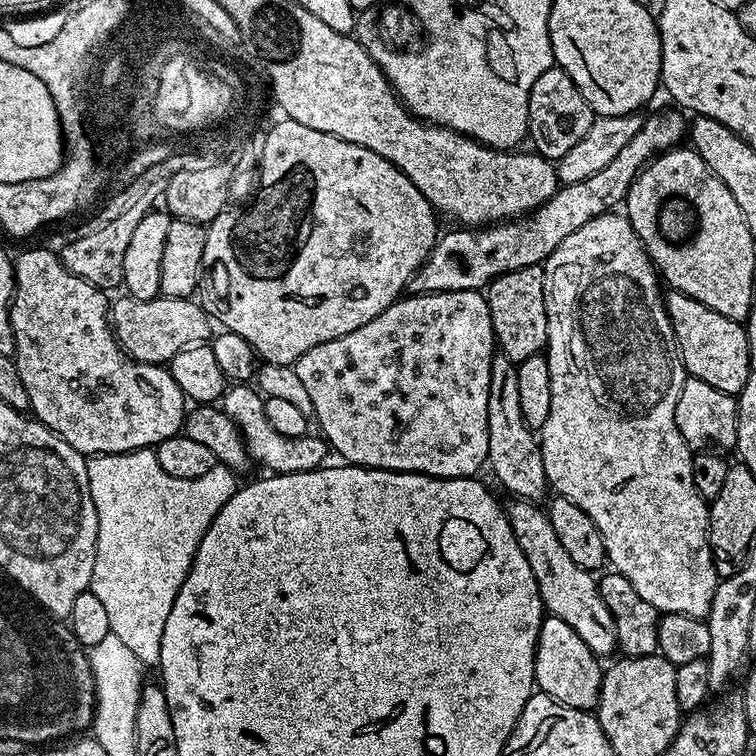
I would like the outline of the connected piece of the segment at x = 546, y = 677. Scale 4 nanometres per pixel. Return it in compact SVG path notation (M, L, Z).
M548 614L540 622L540 633L536 639L536 678L535 687L541 692L545 692L550 698L554 698L559 704L565 704L571 708L583 708L592 710L597 707L600 701L600 688L603 685L604 672L601 661L562 622L562 618Z

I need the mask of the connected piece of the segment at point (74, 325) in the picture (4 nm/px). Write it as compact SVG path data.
M32 248L24 252L14 260L14 275L16 277L16 295L12 298L12 333L16 338L16 350L14 359L16 369L22 378L22 386L26 386L28 395L28 407L31 415L40 420L50 430L54 430L74 450L78 450L85 458L93 456L109 456L119 452L139 452L151 449L161 444L166 438L177 435L186 423L186 397L180 389L178 382L172 377L171 371L162 364L147 364L141 360L133 360L124 351L121 343L116 338L110 323L110 300L101 289L96 288L90 282L78 278L78 274L72 274L61 262L59 255L48 248Z

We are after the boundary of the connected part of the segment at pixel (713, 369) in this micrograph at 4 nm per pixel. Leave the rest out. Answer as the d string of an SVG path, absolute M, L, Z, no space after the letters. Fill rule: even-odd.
M675 290L667 293L666 303L685 373L714 386L714 390L722 390L731 396L740 393L750 374L747 327L741 321L726 318L710 310L710 306L702 306L702 302Z

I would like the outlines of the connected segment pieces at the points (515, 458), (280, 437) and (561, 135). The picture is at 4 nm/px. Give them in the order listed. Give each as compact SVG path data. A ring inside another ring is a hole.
M497 354L492 358L490 372L490 398L488 399L488 459L497 480L513 497L522 500L543 501L544 491L550 485L546 478L546 466L542 462L540 441L537 433L526 422L522 414L518 394L516 364L506 355Z
M236 382L225 391L222 397L222 407L225 413L236 424L240 425L240 431L244 433L245 441L251 453L260 463L268 467L267 471L272 474L282 472L312 472L321 467L324 460L330 456L330 445L323 435L309 434L298 438L289 438L287 434L278 434L274 426L270 424L270 418L266 416L264 409L265 397L255 387L244 382Z
M555 66L548 68L542 74L538 74L534 86L530 86L527 139L530 144L532 140L531 147L536 155L545 156L553 162L561 160L575 144L582 142L582 137L586 130L590 130L593 119L590 102L582 98L582 90L574 86L574 78L570 78L566 70Z

